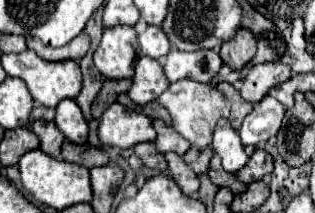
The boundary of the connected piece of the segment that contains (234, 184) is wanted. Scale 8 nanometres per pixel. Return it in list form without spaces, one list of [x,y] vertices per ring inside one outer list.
[[[212,156],[210,160],[210,180],[220,186],[220,188],[230,188],[234,194],[240,194],[246,190],[246,184],[240,184],[240,180],[236,180],[236,174],[230,174],[230,172],[224,172],[222,164],[220,164],[220,156]]]

